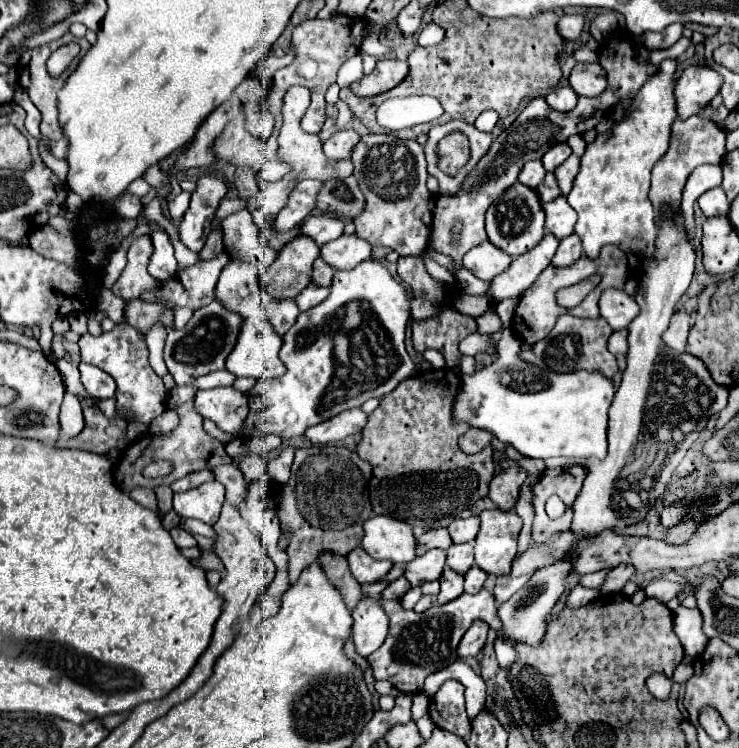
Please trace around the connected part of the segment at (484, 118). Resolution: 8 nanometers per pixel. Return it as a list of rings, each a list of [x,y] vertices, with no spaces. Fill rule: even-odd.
[[[486,110],[486,112],[482,112],[482,114],[476,118],[474,126],[476,126],[478,130],[492,132],[492,128],[496,126],[496,122],[498,122],[498,114],[496,114],[494,110]]]

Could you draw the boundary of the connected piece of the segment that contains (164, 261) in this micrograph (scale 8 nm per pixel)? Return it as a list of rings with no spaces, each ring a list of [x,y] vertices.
[[[162,230],[152,232],[152,244],[154,244],[154,254],[150,258],[148,272],[156,276],[156,280],[168,280],[176,274],[176,260],[174,260],[174,248]]]

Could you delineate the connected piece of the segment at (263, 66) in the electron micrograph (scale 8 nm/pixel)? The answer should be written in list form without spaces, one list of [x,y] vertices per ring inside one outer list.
[[[292,44],[289,46],[289,50],[281,59],[268,59],[264,58],[255,67],[255,74],[260,78],[272,78],[274,73],[282,67],[290,65],[296,58],[296,52],[293,49]]]

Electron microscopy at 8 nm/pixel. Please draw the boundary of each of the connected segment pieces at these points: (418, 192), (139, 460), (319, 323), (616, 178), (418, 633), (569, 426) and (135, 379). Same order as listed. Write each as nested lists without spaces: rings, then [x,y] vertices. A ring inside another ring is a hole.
[[[366,134],[354,146],[352,156],[354,178],[366,198],[364,210],[352,220],[356,234],[372,246],[386,246],[400,256],[420,256],[428,246],[430,226],[422,216],[432,214],[434,198],[426,188],[424,150],[416,140],[400,140],[392,134]],[[432,200],[432,202],[430,202]]]
[[[186,402],[184,406],[180,406],[178,414],[180,414],[180,426],[172,432],[172,436],[168,436],[168,438],[144,436],[144,438],[138,438],[130,448],[124,450],[124,456],[114,466],[114,478],[116,478],[118,486],[124,492],[132,490],[134,486],[154,488],[160,482],[172,484],[174,480],[186,476],[188,472],[196,472],[196,470],[204,470],[204,468],[214,468],[214,466],[230,464],[232,462],[232,458],[224,450],[224,444],[218,442],[218,440],[214,440],[212,436],[208,436],[202,430],[202,416],[198,416],[198,412],[194,412],[192,402]],[[160,460],[166,460],[166,462],[170,462],[172,466],[178,466],[178,468],[174,468],[168,476],[162,476],[162,478],[146,478],[142,474],[144,468],[148,464],[152,464],[152,462],[160,462]]]
[[[366,260],[352,270],[336,270],[330,286],[330,296],[316,308],[300,312],[296,324],[282,336],[284,344],[280,358],[288,368],[286,374],[282,378],[258,380],[248,392],[252,404],[248,420],[244,423],[244,436],[300,436],[314,424],[320,424],[354,406],[362,406],[368,398],[390,394],[390,390],[394,390],[400,380],[418,374],[418,368],[404,348],[404,330],[408,316],[410,302],[406,290],[390,276],[382,262]]]
[[[664,60],[658,66],[658,72],[646,80],[630,102],[630,114],[617,122],[606,136],[600,135],[598,140],[586,146],[568,202],[578,214],[574,232],[580,236],[584,256],[588,258],[598,258],[606,244],[620,246],[624,238],[626,252],[640,252],[646,260],[652,258],[656,226],[652,202],[648,198],[650,170],[668,150],[670,126],[676,120],[674,72],[676,60]]]
[[[482,588],[478,594],[462,594],[444,606],[436,604],[422,614],[402,608],[398,600],[380,600],[380,602],[384,604],[384,612],[390,618],[390,632],[384,644],[366,660],[370,662],[376,680],[388,680],[390,684],[394,684],[396,690],[404,694],[420,692],[424,678],[430,672],[436,672],[438,668],[446,668],[446,664],[452,664],[456,660],[456,646],[460,638],[464,636],[466,626],[470,626],[476,618],[488,622],[498,632],[498,638],[494,641],[494,651],[500,667],[508,671],[516,661],[514,649],[502,638],[502,622],[498,620],[498,604],[492,590],[488,588]]]
[[[512,328],[502,330],[500,354],[494,364],[460,378],[462,388],[454,402],[454,418],[492,432],[530,458],[604,458],[608,408],[614,398],[612,380],[602,372],[558,374],[526,364],[518,358],[520,344],[522,340]]]
[[[122,318],[122,322],[118,322],[114,326],[114,330],[102,334],[102,336],[84,334],[78,340],[78,346],[80,346],[80,360],[82,362],[90,362],[90,364],[102,368],[104,372],[108,372],[116,380],[116,384],[118,384],[118,388],[116,388],[118,410],[134,412],[134,416],[136,416],[134,420],[140,420],[144,424],[150,424],[156,416],[160,416],[166,410],[164,384],[150,368],[146,336],[138,328],[128,324],[126,318]]]

